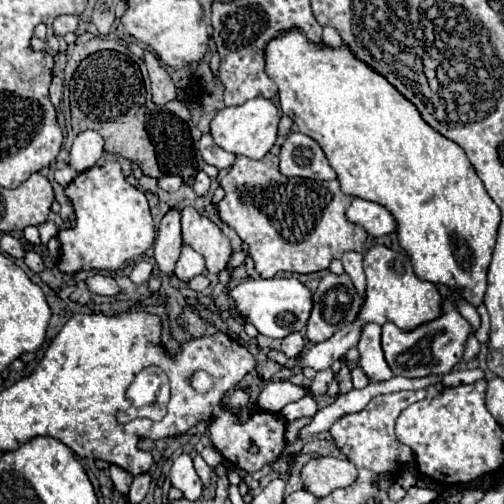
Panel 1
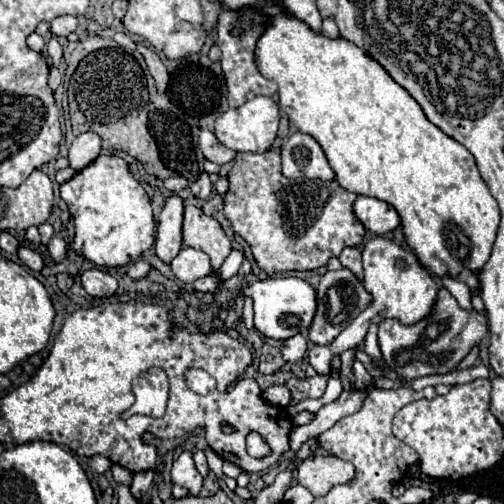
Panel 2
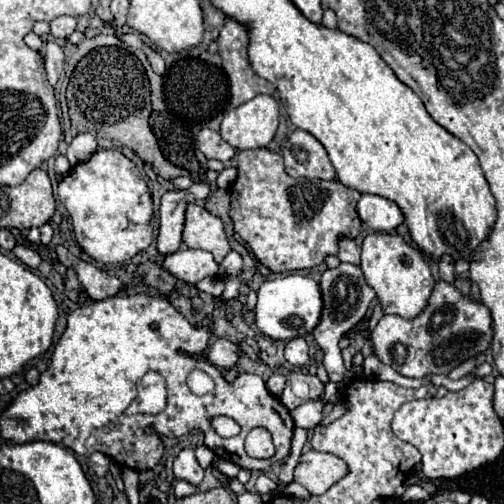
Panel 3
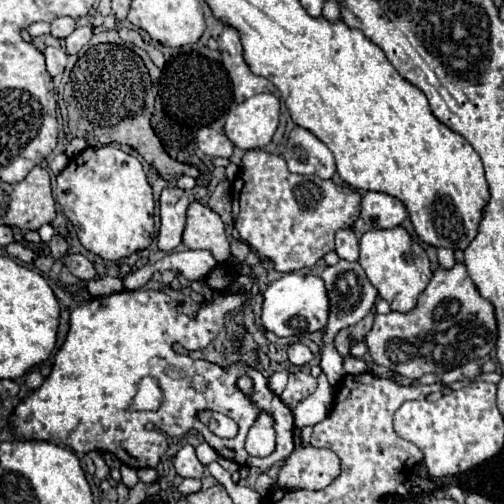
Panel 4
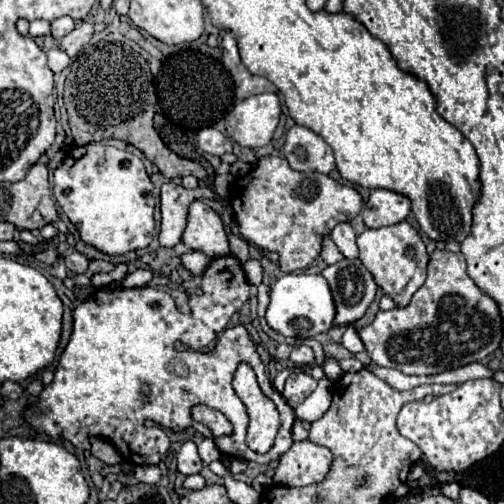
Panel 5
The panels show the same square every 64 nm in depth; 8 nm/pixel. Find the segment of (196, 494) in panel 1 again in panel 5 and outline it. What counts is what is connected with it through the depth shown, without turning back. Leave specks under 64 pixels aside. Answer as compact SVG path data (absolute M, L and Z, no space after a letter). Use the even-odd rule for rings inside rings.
M184 442L178 456L176 456L176 462L178 462L178 470L186 476L190 474L198 474L202 470L202 460L196 452L196 444L194 442Z

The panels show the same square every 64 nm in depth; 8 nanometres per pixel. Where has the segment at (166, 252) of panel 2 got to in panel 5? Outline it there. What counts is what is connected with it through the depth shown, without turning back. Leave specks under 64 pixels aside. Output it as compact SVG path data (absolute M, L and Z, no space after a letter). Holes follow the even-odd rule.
M164 182L162 184L162 196L160 196L160 212L162 212L162 224L160 224L160 244L166 248L174 248L182 232L186 228L188 218L188 206L196 198L194 190L188 190L180 186L178 182Z

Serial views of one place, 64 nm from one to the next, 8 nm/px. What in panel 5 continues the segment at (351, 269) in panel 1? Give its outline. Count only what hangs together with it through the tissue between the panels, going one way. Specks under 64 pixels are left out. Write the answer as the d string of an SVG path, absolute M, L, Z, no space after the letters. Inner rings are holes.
M340 222L336 224L336 228L332 228L330 232L332 240L336 242L336 246L340 248L340 252L346 258L358 258L358 246L356 246L356 234L352 230L352 226L348 222Z

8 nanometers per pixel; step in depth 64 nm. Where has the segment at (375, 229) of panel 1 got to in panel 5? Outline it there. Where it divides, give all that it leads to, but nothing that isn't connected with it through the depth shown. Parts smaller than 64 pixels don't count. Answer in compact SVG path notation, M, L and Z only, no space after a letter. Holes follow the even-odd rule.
M386 188L372 190L362 210L366 228L382 228L398 224L406 220L408 214L410 214L410 198Z

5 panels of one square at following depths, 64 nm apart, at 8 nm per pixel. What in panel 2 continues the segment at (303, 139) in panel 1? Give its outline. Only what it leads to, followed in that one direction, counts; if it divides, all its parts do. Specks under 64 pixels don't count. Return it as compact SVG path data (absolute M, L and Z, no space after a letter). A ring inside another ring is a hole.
M294 132L282 146L282 172L286 178L334 178L334 170L330 168L324 150L304 132Z

